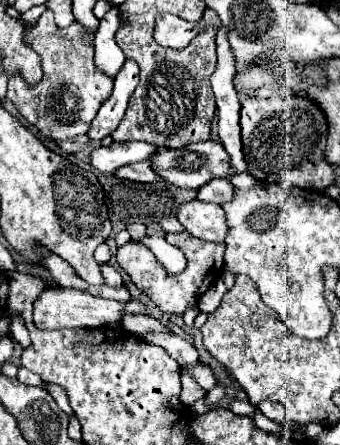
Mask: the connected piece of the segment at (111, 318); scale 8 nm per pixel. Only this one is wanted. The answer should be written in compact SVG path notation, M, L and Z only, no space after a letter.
M50 288L40 294L40 298L34 302L34 324L40 326L40 330L54 330L54 328L98 328L106 326L110 322L116 322L124 314L140 314L144 312L144 306L136 300L130 300L128 306L116 300L106 300L92 296L88 292L80 290L68 290L68 288Z

